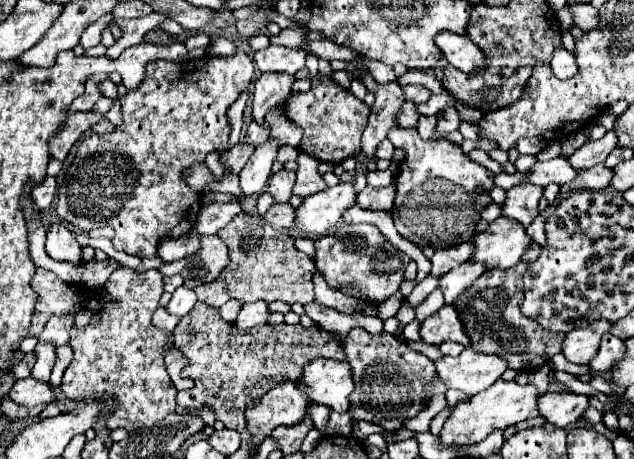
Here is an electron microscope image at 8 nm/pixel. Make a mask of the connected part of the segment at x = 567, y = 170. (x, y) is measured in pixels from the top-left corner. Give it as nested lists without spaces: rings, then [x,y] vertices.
[[[556,157],[556,159],[550,159],[550,161],[536,163],[526,181],[528,183],[538,183],[542,187],[546,187],[550,183],[564,185],[564,183],[576,179],[576,175],[578,175],[578,169],[572,167],[566,157]]]

